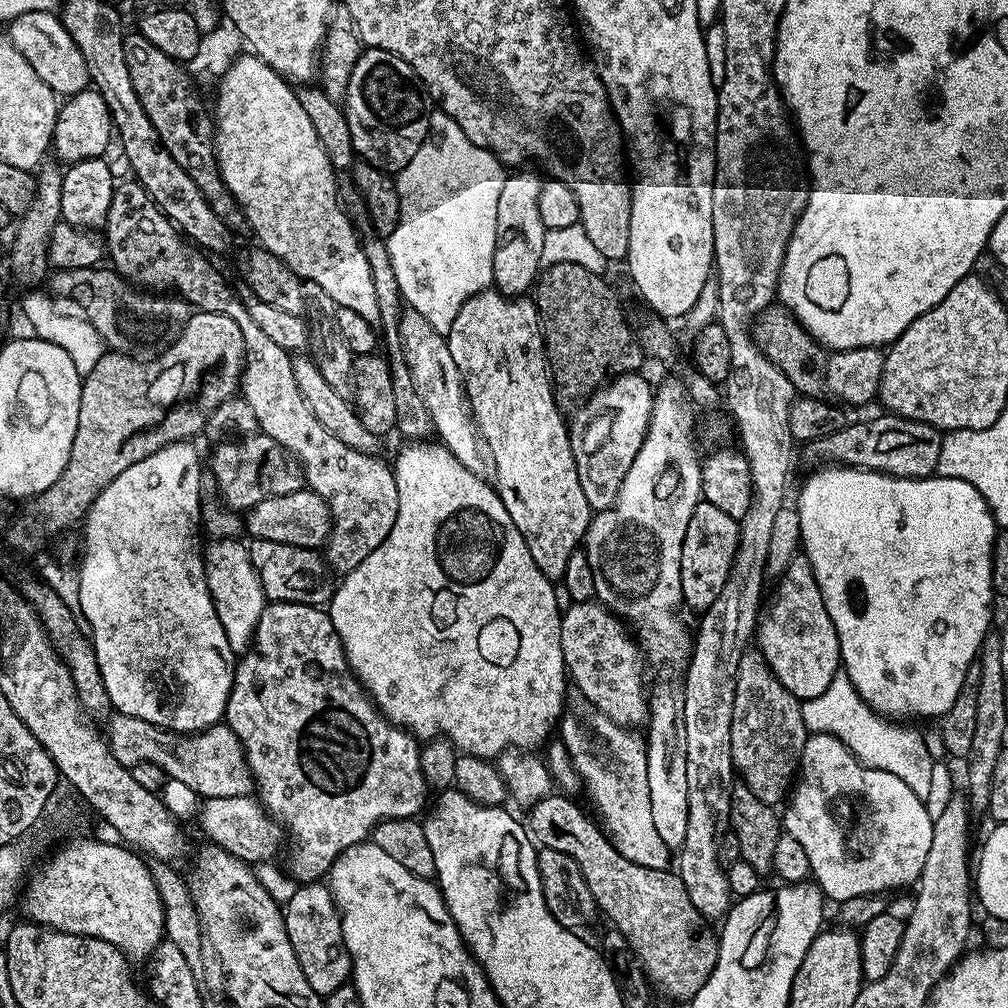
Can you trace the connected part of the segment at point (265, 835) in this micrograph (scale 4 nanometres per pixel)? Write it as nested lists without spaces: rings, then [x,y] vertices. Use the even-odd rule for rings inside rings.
[[[252,796],[238,798],[206,798],[199,807],[198,821],[215,847],[222,848],[247,864],[269,863],[284,839],[283,827]]]

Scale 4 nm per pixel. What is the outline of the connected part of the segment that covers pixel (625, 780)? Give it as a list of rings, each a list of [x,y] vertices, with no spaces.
[[[565,719],[562,724],[562,739],[568,752],[576,761],[576,769],[582,781],[583,791],[588,791],[594,807],[600,811],[599,819],[608,833],[612,845],[630,862],[647,868],[668,868],[670,849],[663,844],[662,838],[654,828],[653,815],[650,812],[650,791],[647,785],[648,754],[643,739],[631,736],[631,731],[611,722],[605,723],[604,736],[608,739],[608,752],[616,763],[616,772],[607,768],[602,761],[590,753],[584,752],[584,740],[580,737],[580,728],[574,721]]]

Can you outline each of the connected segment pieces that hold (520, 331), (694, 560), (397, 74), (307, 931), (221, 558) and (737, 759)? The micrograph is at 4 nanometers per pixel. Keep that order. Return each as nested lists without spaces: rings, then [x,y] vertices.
[[[485,290],[474,294],[462,306],[462,310],[458,310],[458,318],[454,318],[454,322],[446,334],[446,339],[450,346],[450,354],[454,357],[454,366],[458,366],[464,379],[464,389],[468,395],[468,407],[472,410],[472,420],[476,424],[476,431],[483,440],[487,455],[490,457],[494,476],[496,472],[496,480],[494,479],[496,493],[502,498],[510,518],[514,518],[514,526],[518,526],[518,530],[530,550],[530,558],[534,558],[538,570],[542,570],[542,574],[547,580],[563,581],[566,564],[570,556],[581,547],[583,538],[588,533],[588,523],[592,521],[594,513],[586,502],[586,494],[582,494],[582,482],[578,482],[576,454],[568,437],[569,425],[566,423],[566,416],[564,420],[563,414],[560,413],[559,406],[561,407],[561,405],[558,403],[558,397],[554,391],[554,381],[548,366],[548,352],[544,349],[544,330],[540,323],[540,312],[536,308],[535,299],[529,298],[527,295],[504,296],[498,290]]]
[[[701,502],[690,514],[690,526],[686,526],[686,538],[682,538],[682,594],[683,603],[703,610],[710,607],[714,598],[722,594],[730,566],[734,562],[736,547],[740,541],[740,525],[730,514],[722,514],[718,506]]]
[[[365,47],[354,71],[342,111],[350,126],[350,138],[359,159],[389,174],[398,174],[418,154],[418,146],[428,139],[430,97],[416,71],[400,56],[381,48]]]
[[[327,883],[300,884],[296,893],[283,905],[282,911],[288,941],[290,946],[294,946],[294,954],[298,954],[298,966],[302,966],[306,982],[310,982],[310,990],[323,998],[338,990],[338,986],[349,983],[352,959],[342,938],[342,922],[336,909],[336,899],[332,897]]]
[[[239,539],[211,541],[212,545],[203,549],[204,581],[214,602],[214,610],[218,610],[218,622],[222,622],[222,630],[226,630],[226,638],[233,652],[243,654],[252,647],[258,626],[258,618],[262,618],[262,610],[266,597],[262,582],[248,553],[247,547]]]
[[[758,650],[745,651],[738,666],[734,690],[734,718],[730,722],[730,750],[732,766],[739,779],[766,804],[779,805],[789,795],[802,758],[802,750],[809,738],[809,730],[802,722],[801,701],[796,699],[770,670],[766,658]]]

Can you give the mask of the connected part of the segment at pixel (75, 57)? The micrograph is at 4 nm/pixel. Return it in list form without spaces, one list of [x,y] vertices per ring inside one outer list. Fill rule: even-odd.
[[[31,11],[16,16],[8,28],[8,37],[15,49],[26,58],[38,78],[50,86],[53,93],[67,98],[87,89],[90,81],[84,56],[53,11]]]

